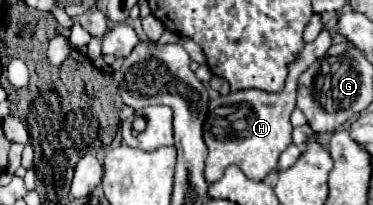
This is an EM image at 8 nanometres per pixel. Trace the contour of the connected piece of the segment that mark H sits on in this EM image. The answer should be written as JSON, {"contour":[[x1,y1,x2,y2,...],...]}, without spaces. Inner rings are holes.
{"contour":[[322,31,316,41,308,43,302,53,288,63,288,77,280,93,268,93,260,89,244,89,230,95,220,95,208,105,204,121,204,141,208,145,206,157,206,181,214,183,224,175,228,165,238,165,252,181,262,181,270,171,276,171,280,153,292,143,290,113,295,108,298,79,318,57,330,47,330,33]]}

